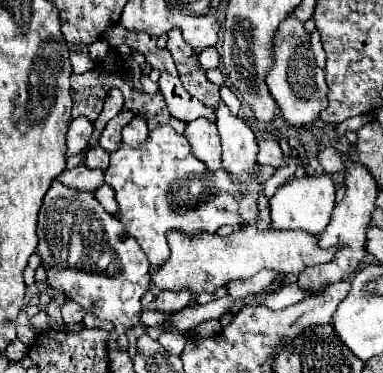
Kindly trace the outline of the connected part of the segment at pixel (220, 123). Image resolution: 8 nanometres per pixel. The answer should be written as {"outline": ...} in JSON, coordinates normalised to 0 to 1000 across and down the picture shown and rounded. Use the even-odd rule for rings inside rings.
{"outline":[[[587,279],[561,290],[561,338],[582,391],[582,450],[593,450],[624,488],[640,488],[650,477],[650,456],[671,440],[666,359],[624,311],[603,306]]]}

